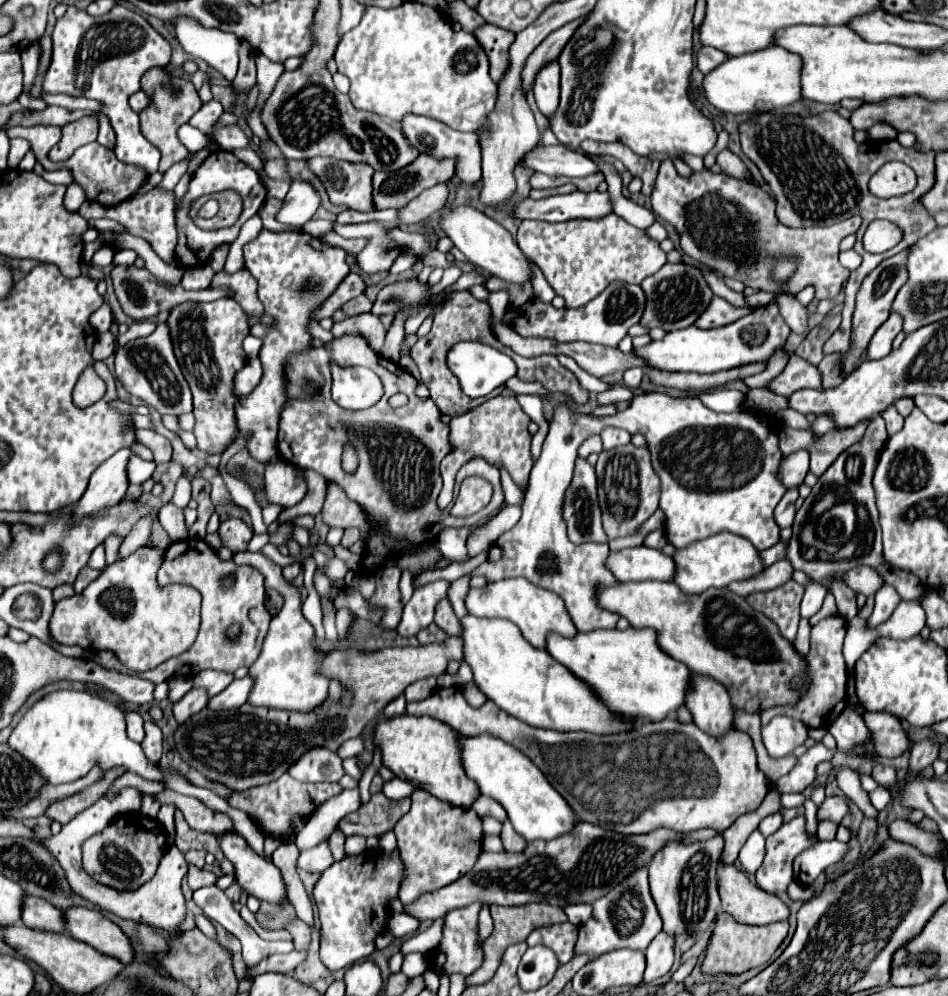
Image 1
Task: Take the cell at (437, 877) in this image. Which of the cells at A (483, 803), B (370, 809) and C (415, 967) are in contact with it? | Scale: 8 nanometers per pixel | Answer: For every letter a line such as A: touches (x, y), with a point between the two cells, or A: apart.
A: touches (476, 812)
B: touches (405, 813)
C: apart

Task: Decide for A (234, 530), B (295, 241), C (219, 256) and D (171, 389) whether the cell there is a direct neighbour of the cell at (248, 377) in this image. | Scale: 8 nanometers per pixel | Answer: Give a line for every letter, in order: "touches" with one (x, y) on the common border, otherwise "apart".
A: apart
B: touches (259, 381)
C: apart
D: apart

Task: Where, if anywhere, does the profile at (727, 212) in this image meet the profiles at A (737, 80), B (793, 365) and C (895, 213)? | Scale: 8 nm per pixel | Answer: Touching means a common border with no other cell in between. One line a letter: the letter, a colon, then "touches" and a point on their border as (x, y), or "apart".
A: apart
B: apart
C: touches (786, 224)

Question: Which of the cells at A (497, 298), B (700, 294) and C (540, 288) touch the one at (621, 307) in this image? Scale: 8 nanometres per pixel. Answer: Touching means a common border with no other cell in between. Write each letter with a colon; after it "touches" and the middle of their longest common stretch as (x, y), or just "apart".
A: touches (505, 315)
B: touches (645, 302)
C: touches (542, 300)

